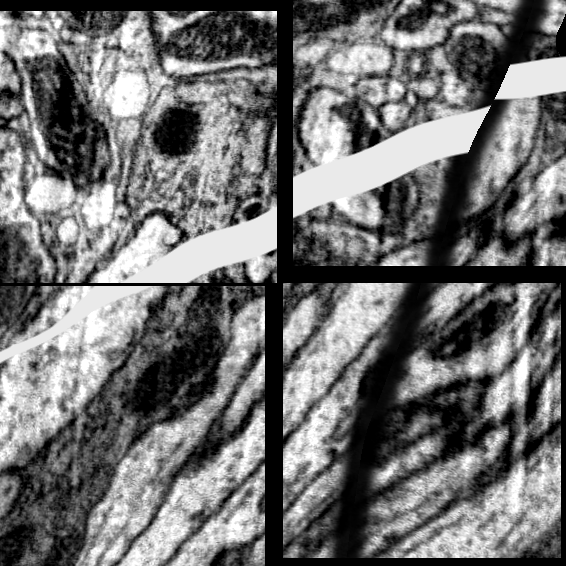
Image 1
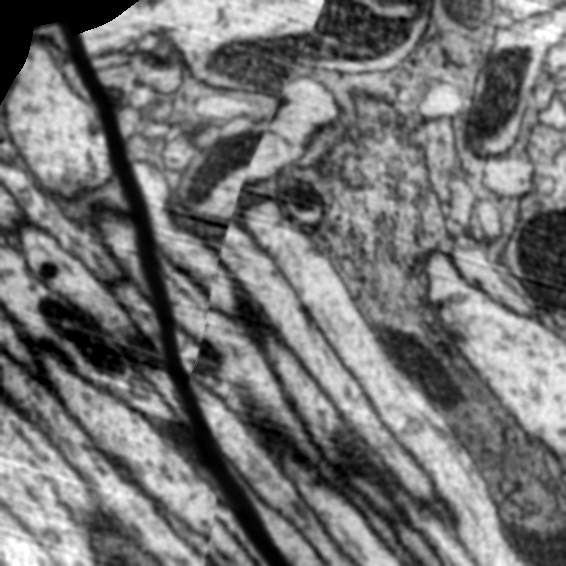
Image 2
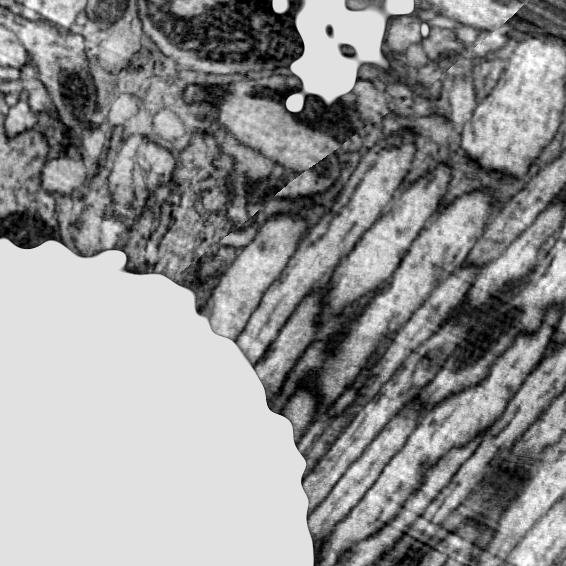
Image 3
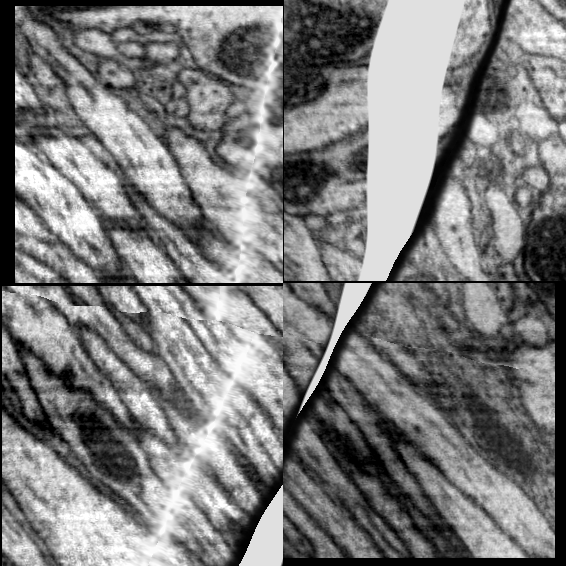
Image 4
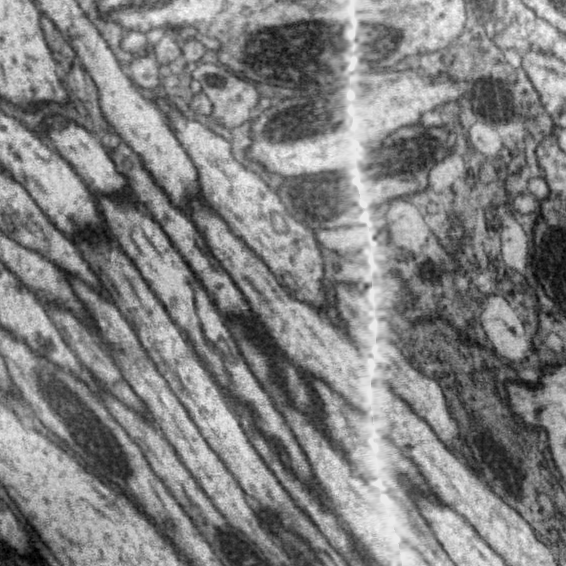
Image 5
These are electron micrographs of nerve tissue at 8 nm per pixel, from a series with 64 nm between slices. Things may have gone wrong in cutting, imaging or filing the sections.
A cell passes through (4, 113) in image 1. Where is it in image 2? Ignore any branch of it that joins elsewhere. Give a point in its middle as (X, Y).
(543, 93)

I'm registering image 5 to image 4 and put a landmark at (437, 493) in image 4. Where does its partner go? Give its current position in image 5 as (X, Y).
(419, 499)

